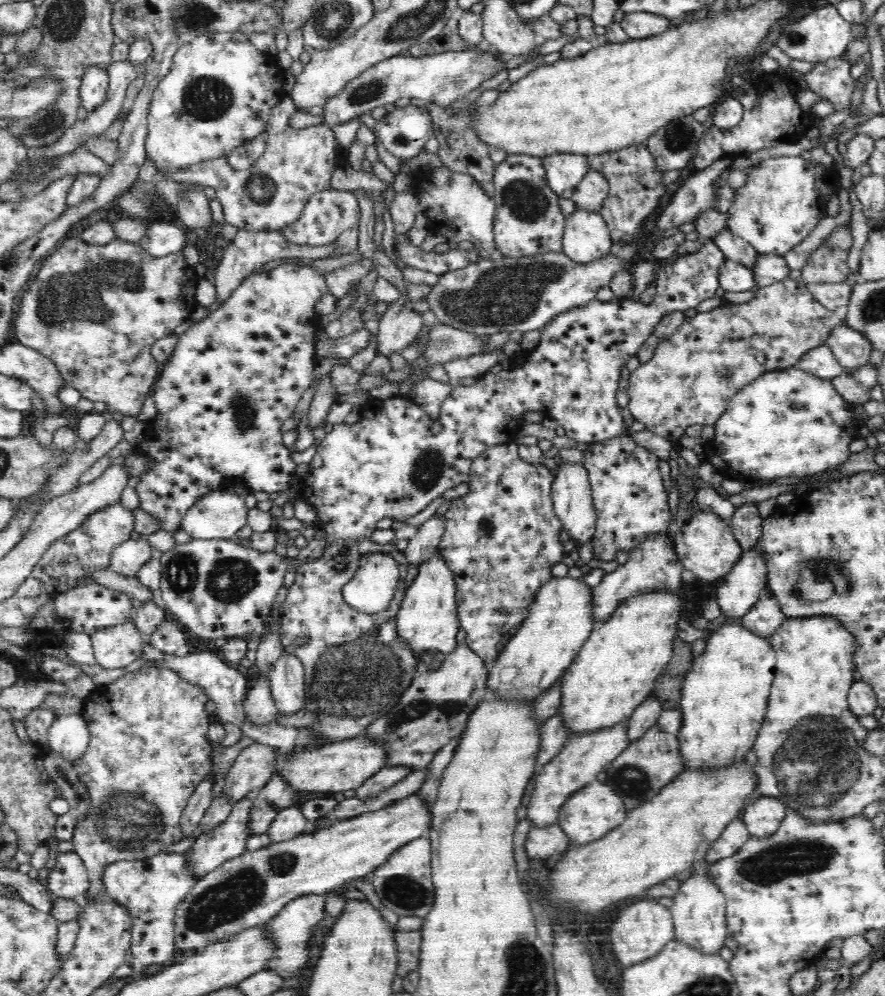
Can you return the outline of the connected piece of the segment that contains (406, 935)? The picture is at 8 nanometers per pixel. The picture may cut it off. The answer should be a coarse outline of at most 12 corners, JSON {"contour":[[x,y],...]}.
{"contour":[[421,929],[393,934],[405,977],[420,964]]}

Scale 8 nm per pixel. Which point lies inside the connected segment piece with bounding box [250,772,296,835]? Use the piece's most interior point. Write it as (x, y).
(268, 802)

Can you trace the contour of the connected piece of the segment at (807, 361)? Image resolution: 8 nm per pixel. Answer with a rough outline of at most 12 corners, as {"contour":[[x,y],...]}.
{"contour":[[824,344],[806,352],[797,368],[820,379],[845,373]]}

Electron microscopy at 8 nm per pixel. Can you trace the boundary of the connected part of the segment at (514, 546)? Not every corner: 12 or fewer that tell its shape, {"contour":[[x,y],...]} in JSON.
{"contour":[[516,440],[471,462],[437,554],[496,660],[566,552],[555,475]]}

